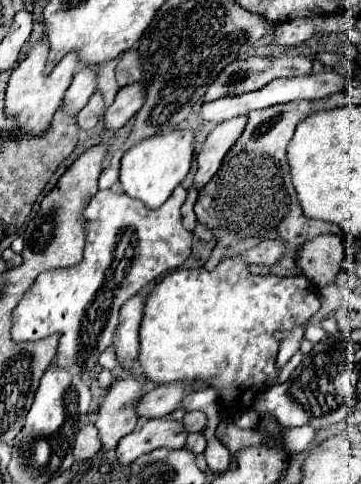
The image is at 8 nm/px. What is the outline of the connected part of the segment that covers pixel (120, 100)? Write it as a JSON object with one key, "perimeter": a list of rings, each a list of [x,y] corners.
{"perimeter":[[[134,83],[128,87],[122,87],[114,99],[114,103],[104,113],[104,127],[110,131],[116,131],[128,123],[130,117],[138,113],[144,101],[144,89],[142,85]]]}

